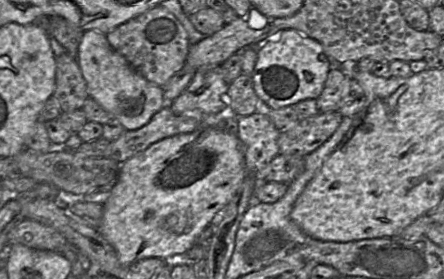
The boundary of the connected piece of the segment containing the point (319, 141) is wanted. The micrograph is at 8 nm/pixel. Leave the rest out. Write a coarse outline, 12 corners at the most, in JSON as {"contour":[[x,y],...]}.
{"contour":[[337,112],[301,118],[280,132],[279,154],[306,156],[342,122]]}

